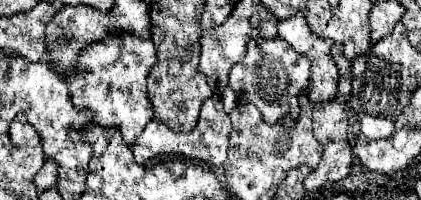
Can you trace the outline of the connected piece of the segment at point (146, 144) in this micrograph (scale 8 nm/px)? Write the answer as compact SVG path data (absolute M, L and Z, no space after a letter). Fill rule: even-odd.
M211 96L203 102L199 122L189 134L177 134L165 124L151 120L149 126L143 130L143 134L133 144L133 156L139 164L147 164L149 158L155 158L159 154L181 154L187 158L197 158L203 162L209 162L213 166L221 166L227 158L227 146L229 146L229 132L231 132L231 120L223 110L223 102L219 96Z

